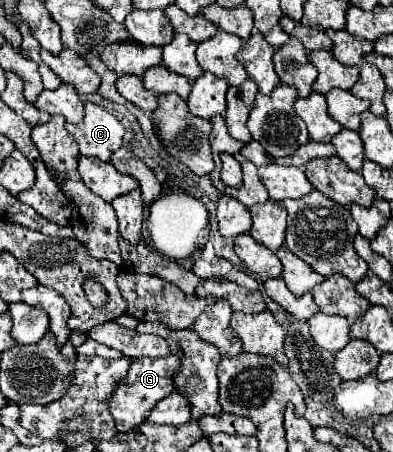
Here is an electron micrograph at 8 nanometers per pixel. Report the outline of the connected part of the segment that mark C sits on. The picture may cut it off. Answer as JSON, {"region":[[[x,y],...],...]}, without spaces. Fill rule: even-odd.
{"region":[[[84,105],[84,121],[78,125],[66,123],[70,135],[76,137],[80,145],[80,155],[96,157],[100,161],[110,161],[112,153],[120,149],[124,127],[122,123],[100,105]]]}

